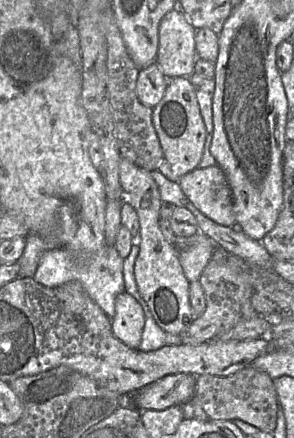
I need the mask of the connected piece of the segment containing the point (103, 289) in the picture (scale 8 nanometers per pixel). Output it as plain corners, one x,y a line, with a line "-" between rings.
103,245
97,252
86,257
77,256
65,248
55,248
42,254
32,278
45,287
78,282
89,297
112,319
115,316
115,298
125,291
123,263
124,259
112,245

